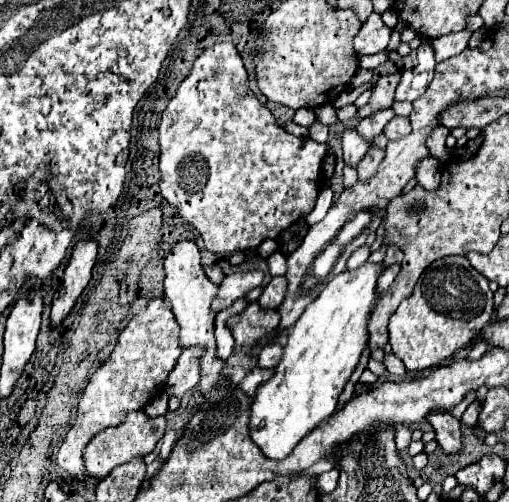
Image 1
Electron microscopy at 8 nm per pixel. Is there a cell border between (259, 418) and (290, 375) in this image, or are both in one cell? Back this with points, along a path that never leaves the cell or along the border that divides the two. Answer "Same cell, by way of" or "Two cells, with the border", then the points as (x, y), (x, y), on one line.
Same cell, by way of (290, 391)

